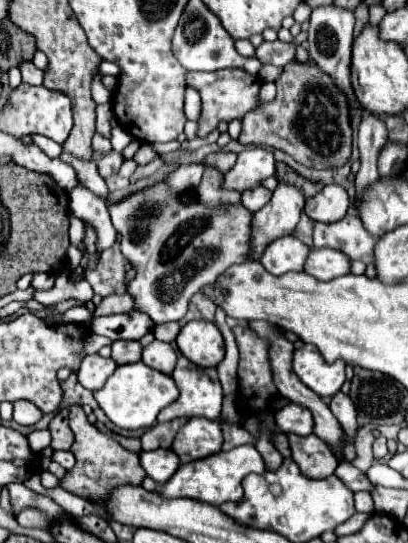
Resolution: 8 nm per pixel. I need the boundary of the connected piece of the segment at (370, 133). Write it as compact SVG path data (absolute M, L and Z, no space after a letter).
M365 113L365 119L361 119L359 125L359 153L361 153L361 169L355 177L357 185L357 195L373 183L379 173L377 173L377 155L379 149L387 143L387 127L383 119L379 119L373 113Z

